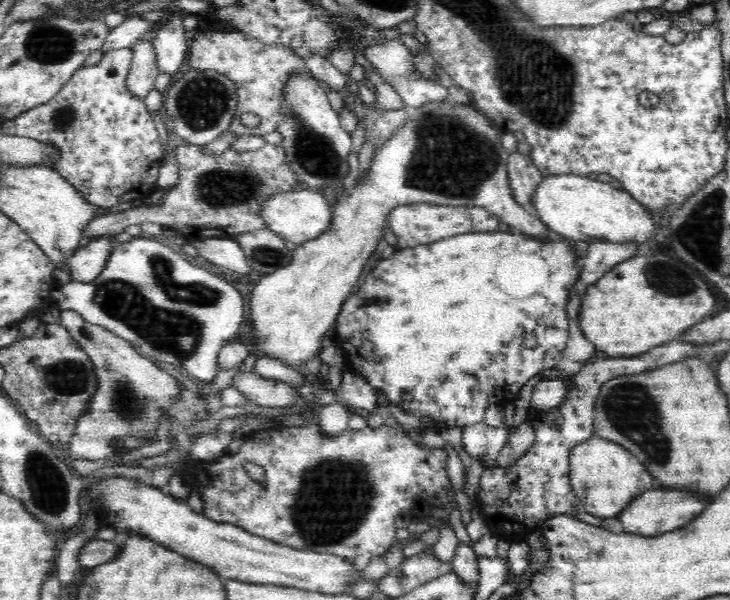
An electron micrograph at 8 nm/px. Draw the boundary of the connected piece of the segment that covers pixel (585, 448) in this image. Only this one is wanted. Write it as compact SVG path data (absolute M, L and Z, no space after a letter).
M597 435L574 446L568 460L569 480L574 494L588 513L602 519L616 518L636 496L650 490L654 482L631 452Z

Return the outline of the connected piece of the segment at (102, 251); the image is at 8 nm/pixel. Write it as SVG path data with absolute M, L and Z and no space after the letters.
M110 235L92 238L86 246L82 244L67 259L68 264L70 264L68 270L71 280L85 283L98 278L98 274L105 266L115 245L116 243L112 243Z

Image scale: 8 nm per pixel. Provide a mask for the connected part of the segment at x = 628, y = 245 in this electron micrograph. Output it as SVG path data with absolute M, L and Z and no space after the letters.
M596 242L590 244L586 256L582 258L580 293L592 286L604 276L613 266L637 255L637 246L633 242Z

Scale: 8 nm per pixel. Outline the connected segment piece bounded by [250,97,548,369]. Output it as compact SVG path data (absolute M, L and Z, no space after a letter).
M450 97L419 107L405 105L404 110L407 114L406 122L376 150L368 178L354 186L354 190L364 192L344 192L334 210L331 210L330 226L316 238L294 246L291 261L272 274L262 275L252 290L250 318L257 355L276 358L293 369L306 364L318 353L321 338L330 328L334 328L346 298L354 286L360 284L364 266L384 234L386 216L389 218L389 214L400 205L428 202L432 205L480 206L494 213L500 222L508 224L514 234L548 238L548 228L542 224L538 214L522 206L513 197L507 169L510 151L502 147L501 132L493 125L492 119L470 103L456 103Z

